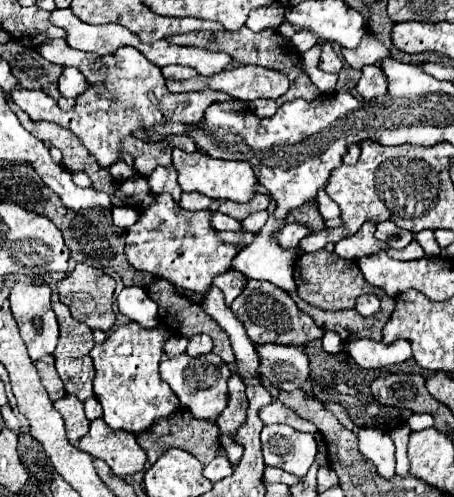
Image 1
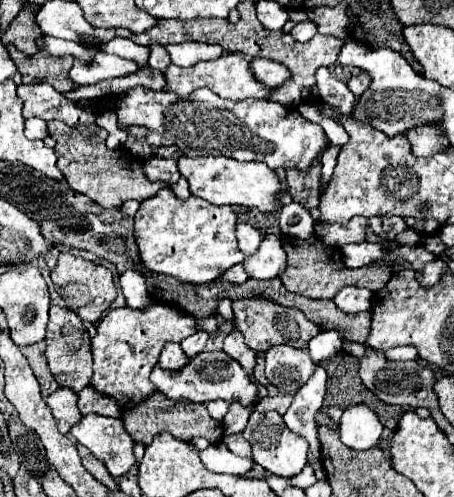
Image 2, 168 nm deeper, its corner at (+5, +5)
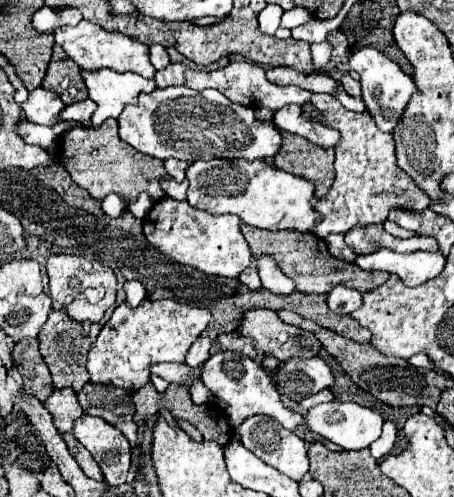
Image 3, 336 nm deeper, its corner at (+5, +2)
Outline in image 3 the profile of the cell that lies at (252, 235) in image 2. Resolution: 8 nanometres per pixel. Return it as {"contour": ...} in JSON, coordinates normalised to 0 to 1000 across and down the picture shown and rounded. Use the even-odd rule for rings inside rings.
{"contour":[[[577,515],[577,519],[564,519],[568,527],[568,547],[573,547],[573,559],[577,559],[577,575],[604,592],[617,592],[617,596],[639,596],[652,588],[652,571],[648,563],[639,563],[630,551],[621,551],[621,543],[608,535],[608,527],[595,519],[595,515]]]}

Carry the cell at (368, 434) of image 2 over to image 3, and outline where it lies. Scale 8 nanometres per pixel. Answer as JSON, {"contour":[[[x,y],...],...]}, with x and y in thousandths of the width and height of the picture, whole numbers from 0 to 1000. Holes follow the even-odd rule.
{"contour":[[[718,809],[683,821],[670,833],[670,853],[678,865],[714,877],[718,885],[744,893],[753,905],[797,905],[811,901],[824,885],[833,885],[841,865],[841,837],[815,821],[775,809]]]}

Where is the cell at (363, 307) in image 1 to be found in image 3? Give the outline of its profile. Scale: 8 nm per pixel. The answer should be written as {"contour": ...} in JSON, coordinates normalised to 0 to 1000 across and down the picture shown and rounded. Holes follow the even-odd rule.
{"contour":[[[744,571],[722,592],[722,616],[736,632],[771,632],[797,616],[797,592],[789,584]]]}

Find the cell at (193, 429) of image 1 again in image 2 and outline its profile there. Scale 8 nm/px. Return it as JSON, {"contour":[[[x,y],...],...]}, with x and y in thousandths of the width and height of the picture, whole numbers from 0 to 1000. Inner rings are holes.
{"contour":[[[339,791],[322,807],[313,807],[308,815],[300,815],[295,823],[273,827],[269,847],[273,847],[273,859],[286,871],[286,879],[300,891],[313,891],[317,899],[330,895],[335,883],[344,875],[352,875],[352,871],[374,871],[388,883],[405,887],[405,891],[410,887],[419,891],[432,879],[449,879],[463,891],[480,891],[489,883],[489,851],[471,847],[458,835],[454,815],[427,815],[427,811],[414,811],[414,807],[379,807],[379,803],[361,799],[357,791]]]}

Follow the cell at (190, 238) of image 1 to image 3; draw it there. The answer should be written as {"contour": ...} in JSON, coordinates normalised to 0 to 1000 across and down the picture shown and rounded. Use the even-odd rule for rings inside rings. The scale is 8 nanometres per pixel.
{"contour":[[[352,398],[317,443],[317,471],[357,511],[392,531],[445,543],[449,551],[524,559],[555,527],[555,507],[529,467],[529,439],[515,431],[467,435],[463,427],[432,423],[414,406]]]}

